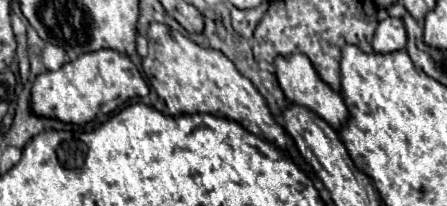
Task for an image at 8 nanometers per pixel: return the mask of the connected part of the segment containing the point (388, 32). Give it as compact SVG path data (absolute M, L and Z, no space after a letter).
M386 18L378 24L374 40L372 40L374 52L378 54L390 54L406 48L406 28L400 18Z

